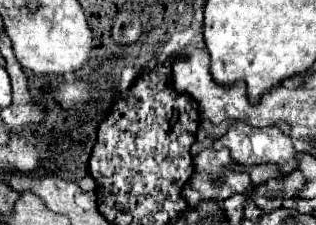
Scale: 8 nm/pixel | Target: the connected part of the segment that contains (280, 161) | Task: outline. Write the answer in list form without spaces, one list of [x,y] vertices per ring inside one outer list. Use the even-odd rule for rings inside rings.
[[[230,125],[230,129],[226,131],[226,135],[222,135],[220,139],[214,141],[214,149],[222,149],[228,147],[232,153],[232,159],[244,167],[252,167],[252,165],[262,165],[262,163],[272,163],[278,167],[278,171],[282,175],[292,173],[298,167],[298,159],[296,159],[296,149],[290,143],[290,137],[286,137],[280,129],[276,127],[248,127],[248,125]]]

